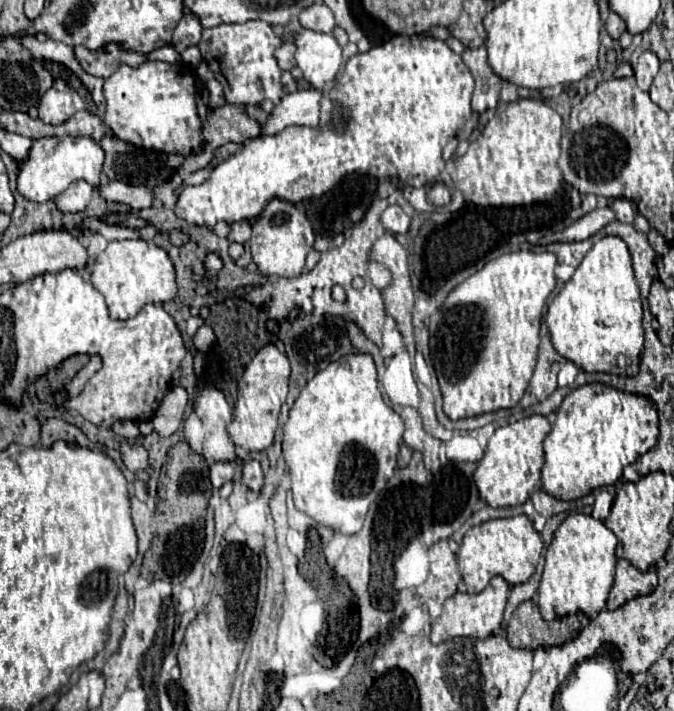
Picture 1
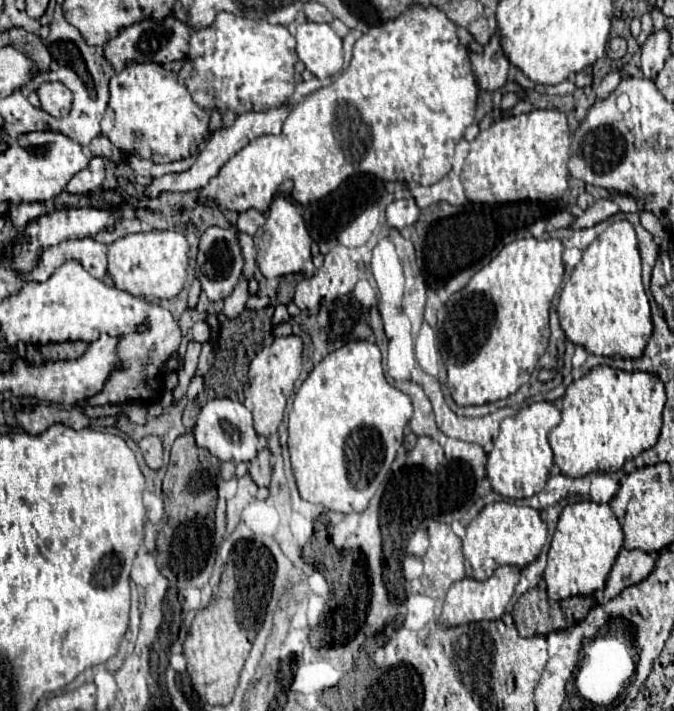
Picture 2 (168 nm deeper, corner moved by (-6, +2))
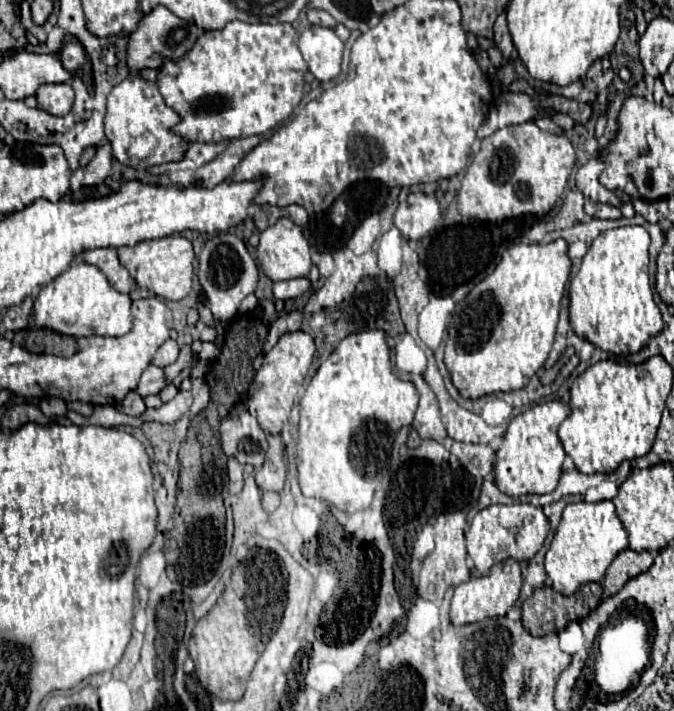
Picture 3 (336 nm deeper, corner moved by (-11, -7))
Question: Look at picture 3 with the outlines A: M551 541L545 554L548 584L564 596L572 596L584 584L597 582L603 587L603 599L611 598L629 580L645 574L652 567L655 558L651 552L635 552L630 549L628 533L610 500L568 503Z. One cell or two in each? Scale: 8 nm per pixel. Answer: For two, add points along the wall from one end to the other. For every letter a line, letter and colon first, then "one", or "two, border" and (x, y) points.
A: two, border (628, 547), (623, 549), (609, 564), (601, 583)

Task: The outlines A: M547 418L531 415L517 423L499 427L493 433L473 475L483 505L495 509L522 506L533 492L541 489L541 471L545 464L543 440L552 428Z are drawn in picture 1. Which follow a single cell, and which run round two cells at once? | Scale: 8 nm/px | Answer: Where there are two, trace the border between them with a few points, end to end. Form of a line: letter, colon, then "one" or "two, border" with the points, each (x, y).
A: one

